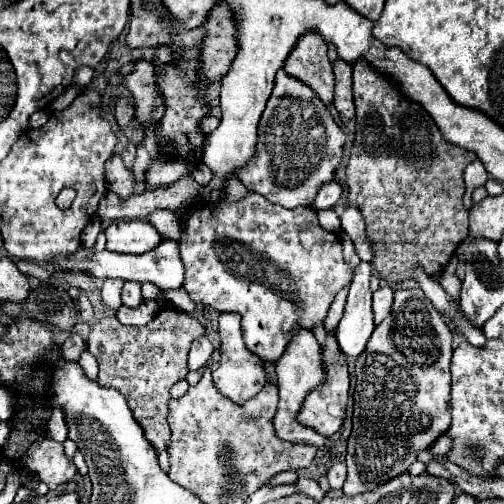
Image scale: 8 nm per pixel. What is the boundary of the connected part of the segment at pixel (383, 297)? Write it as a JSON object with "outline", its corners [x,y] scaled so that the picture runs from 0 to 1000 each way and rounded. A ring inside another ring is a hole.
{"outline":[[[756,567],[748,579],[740,579],[740,623],[744,623],[744,643],[756,643],[772,619],[776,619],[776,603],[780,603],[780,571]]]}

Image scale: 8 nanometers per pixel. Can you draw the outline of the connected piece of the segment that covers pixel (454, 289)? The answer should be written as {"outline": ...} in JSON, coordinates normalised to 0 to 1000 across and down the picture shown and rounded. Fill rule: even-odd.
{"outline":[[[875,544],[875,567],[887,575],[887,583],[895,583],[895,591],[899,595],[907,595],[907,587],[911,587],[911,575],[915,575],[915,560],[911,560],[911,552],[903,548],[903,544]]]}

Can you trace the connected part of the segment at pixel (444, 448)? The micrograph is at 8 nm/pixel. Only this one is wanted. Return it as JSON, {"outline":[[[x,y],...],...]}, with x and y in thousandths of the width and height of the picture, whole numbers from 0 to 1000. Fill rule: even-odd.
{"outline":[[[877,863],[851,889],[849,895],[861,903],[885,901],[897,885],[897,873],[891,865]]]}

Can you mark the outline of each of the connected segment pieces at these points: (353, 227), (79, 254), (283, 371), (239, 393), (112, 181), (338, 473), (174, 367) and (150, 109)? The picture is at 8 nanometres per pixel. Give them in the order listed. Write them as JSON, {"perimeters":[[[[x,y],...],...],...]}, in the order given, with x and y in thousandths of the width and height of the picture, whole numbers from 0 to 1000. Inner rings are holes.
{"perimeters":[[[[688,409],[681,429],[677,429],[677,448],[681,460],[692,464],[692,472],[704,484],[704,496],[712,504],[716,516],[736,520],[736,492],[732,492],[732,476],[724,468],[724,440],[720,440],[720,425],[704,413],[704,409]]],[[[323,472],[323,484],[315,484],[315,492],[304,492],[300,500],[276,504],[276,508],[252,508],[252,504],[232,504],[232,500],[181,500],[169,492],[157,492],[149,504],[141,508],[117,508],[113,516],[113,532],[117,536],[173,536],[177,544],[192,548],[192,552],[240,552],[240,556],[264,556],[264,560],[300,560],[308,567],[315,567],[319,575],[343,575],[355,571],[363,563],[363,520],[355,508],[355,480],[351,476],[335,476]]],[[[597,651],[581,675],[569,683],[569,698],[562,698],[562,706],[554,710],[550,718],[550,754],[554,754],[554,806],[550,806],[550,817],[542,825],[542,849],[546,849],[546,861],[565,873],[565,877],[577,877],[577,881],[617,881],[625,889],[645,889],[653,881],[653,869],[625,857],[625,853],[613,853],[597,841],[589,841],[585,825],[597,810],[597,798],[605,794],[605,786],[641,758],[641,730],[637,730],[637,698],[633,698],[633,679],[625,675],[621,659],[609,655],[609,651]]],[[[438,623],[435,627],[435,663],[438,663],[438,718],[419,738],[423,758],[427,758],[427,766],[435,770],[435,778],[442,786],[458,790],[466,802],[486,802],[530,762],[526,718],[514,714],[514,706],[506,706],[482,683],[482,655],[478,655],[474,623]]],[[[224,306],[212,321],[212,361],[216,377],[228,377],[240,393],[260,389],[268,377],[268,341],[260,333],[248,333],[236,306]]],[[[669,917],[653,929],[649,937],[649,952],[653,952],[653,964],[657,968],[677,968],[681,956],[685,956],[685,940],[688,940],[688,925],[685,917]]],[[[323,607],[288,647],[244,647],[232,627],[208,627],[181,647],[173,694],[196,718],[192,758],[200,766],[232,770],[248,786],[268,833],[312,901],[331,893],[331,877],[339,873],[331,841],[335,770],[371,746],[371,698],[379,679],[395,667],[407,667],[407,651],[395,635],[339,607]]],[[[272,115],[260,123],[264,139],[252,147],[240,147],[244,171],[260,183],[268,198],[268,234],[280,250],[292,242],[312,242],[323,222],[323,194],[308,179],[308,135],[292,115]]]]}

